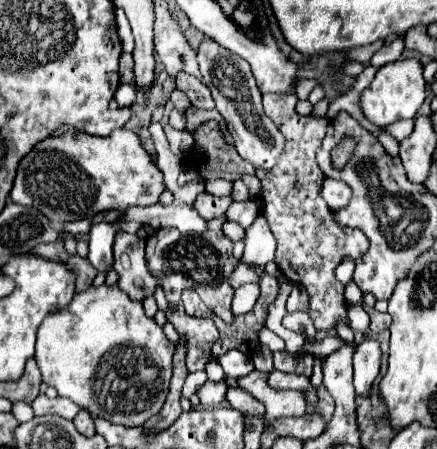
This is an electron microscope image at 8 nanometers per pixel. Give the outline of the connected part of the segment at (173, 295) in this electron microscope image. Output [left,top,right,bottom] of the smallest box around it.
[146,216,238,372]

